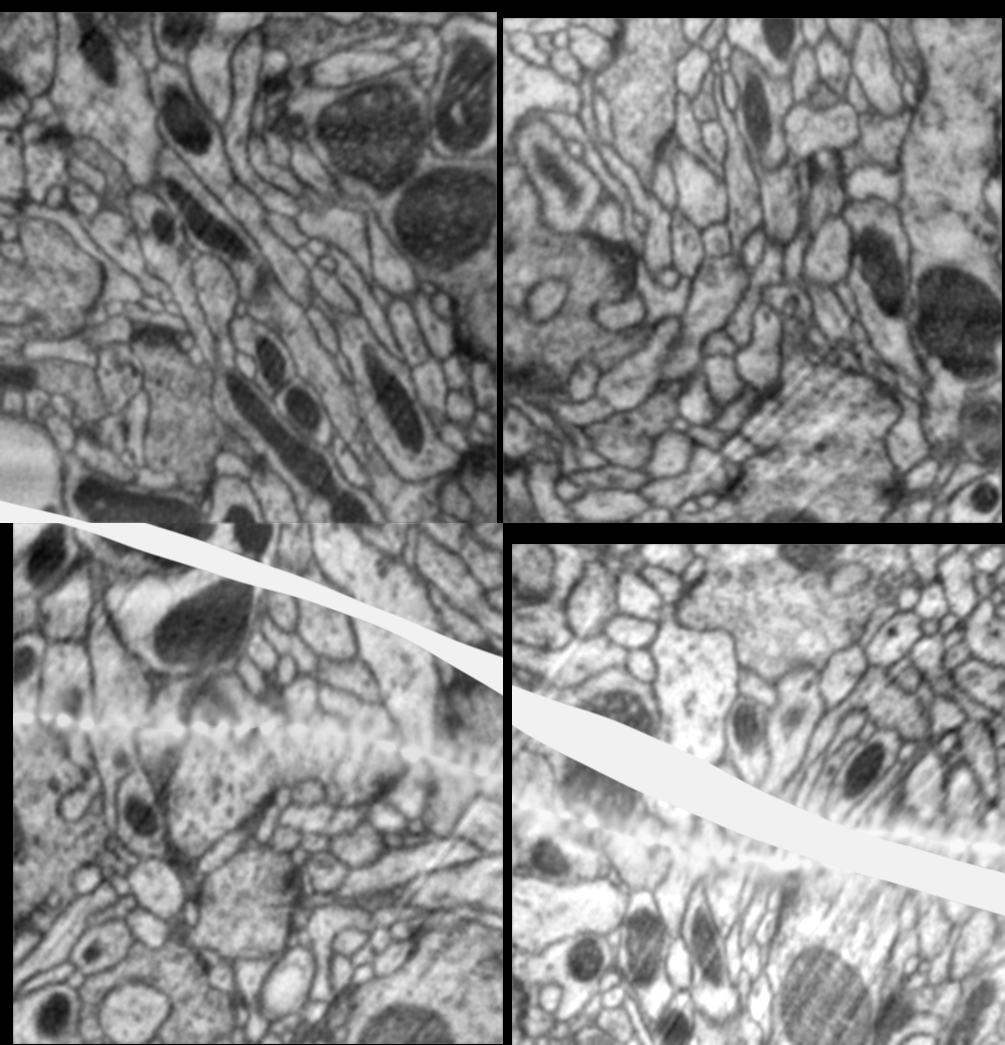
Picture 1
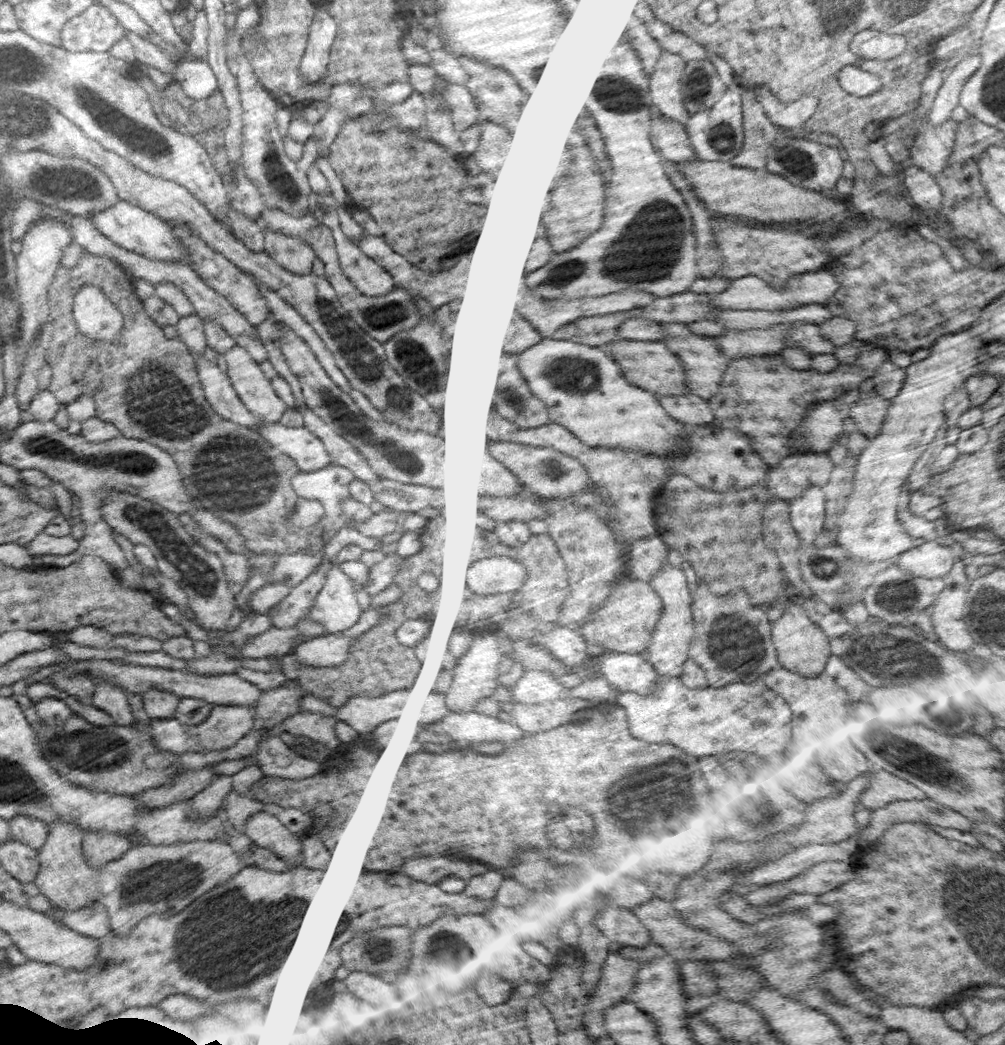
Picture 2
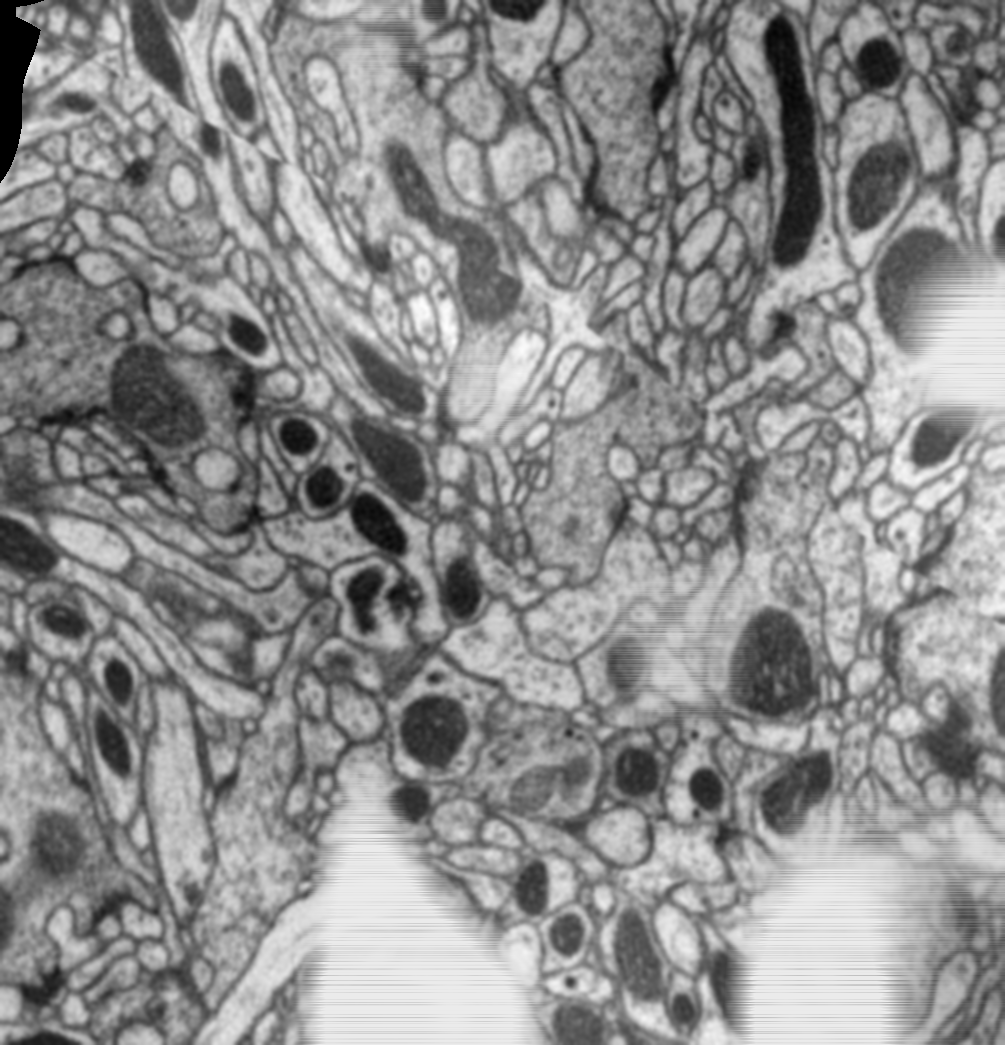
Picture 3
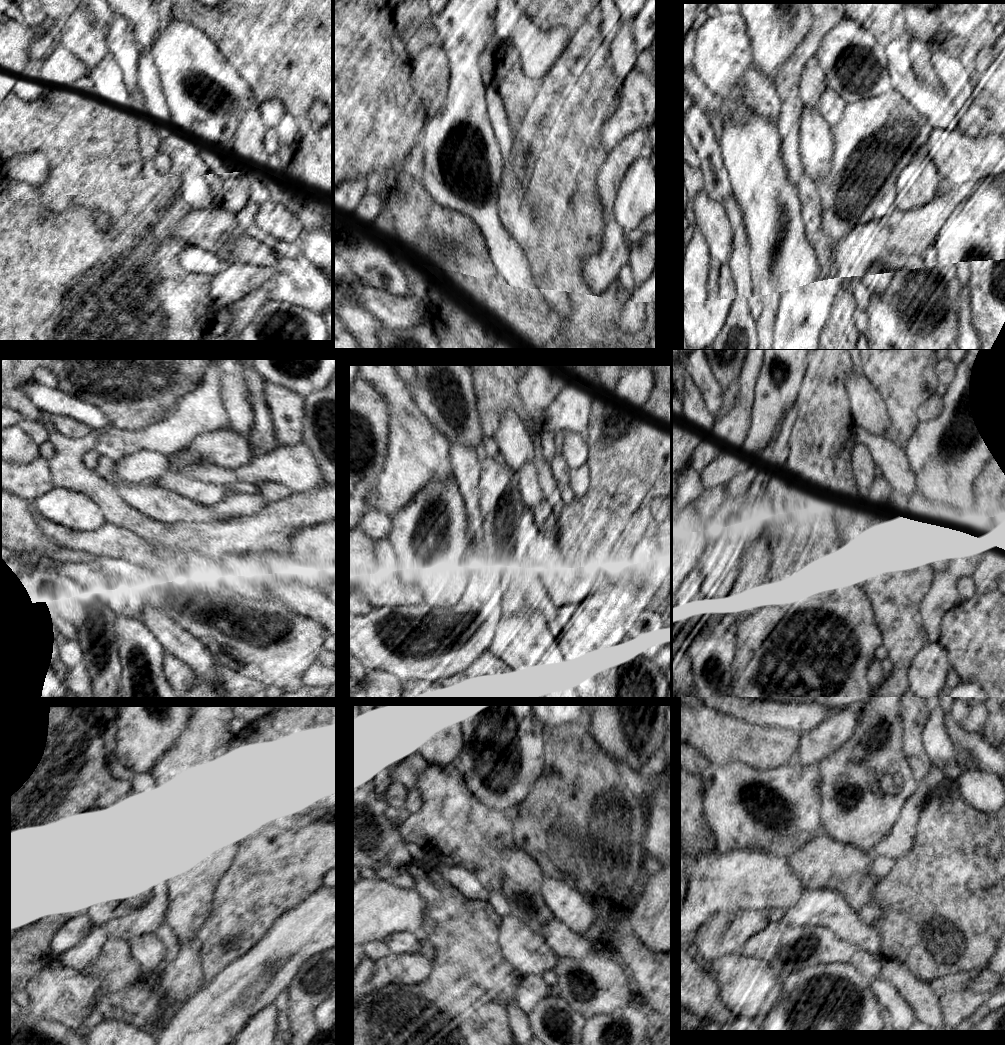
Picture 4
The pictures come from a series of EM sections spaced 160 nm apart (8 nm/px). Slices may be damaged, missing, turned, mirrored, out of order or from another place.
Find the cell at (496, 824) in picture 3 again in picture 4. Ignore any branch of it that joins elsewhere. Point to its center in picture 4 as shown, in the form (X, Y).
(571, 909)

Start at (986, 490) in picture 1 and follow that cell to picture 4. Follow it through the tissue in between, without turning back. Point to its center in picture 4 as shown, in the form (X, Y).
(971, 246)

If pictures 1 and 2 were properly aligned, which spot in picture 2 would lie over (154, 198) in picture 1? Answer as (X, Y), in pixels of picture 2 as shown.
(210, 157)

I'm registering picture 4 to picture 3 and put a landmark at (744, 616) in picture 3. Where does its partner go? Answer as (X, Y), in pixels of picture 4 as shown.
(771, 613)

